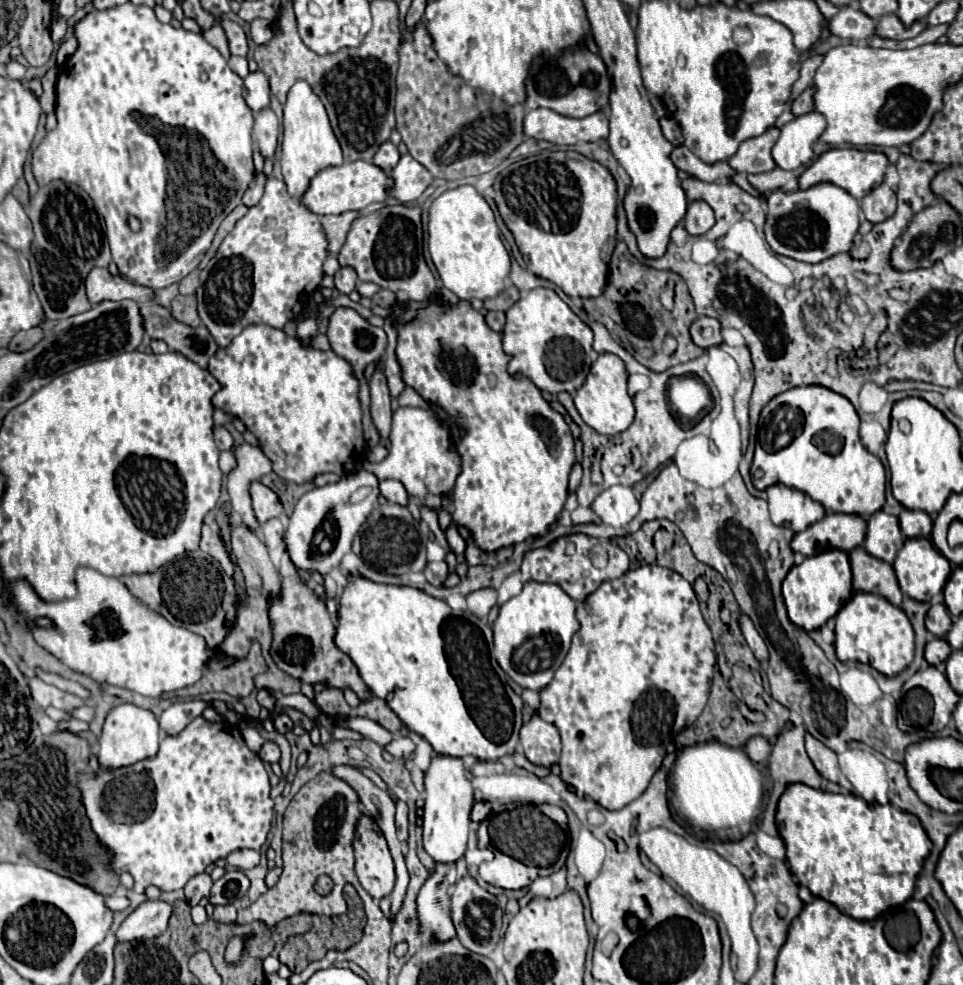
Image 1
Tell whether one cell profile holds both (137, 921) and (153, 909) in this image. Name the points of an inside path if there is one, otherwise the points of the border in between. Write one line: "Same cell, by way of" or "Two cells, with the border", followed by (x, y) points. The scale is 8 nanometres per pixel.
Same cell, by way of (144, 912)

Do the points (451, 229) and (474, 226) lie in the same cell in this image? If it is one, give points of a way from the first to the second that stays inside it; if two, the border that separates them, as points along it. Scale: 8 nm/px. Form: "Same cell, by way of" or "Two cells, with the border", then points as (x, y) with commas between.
Same cell, by way of (463, 228)

